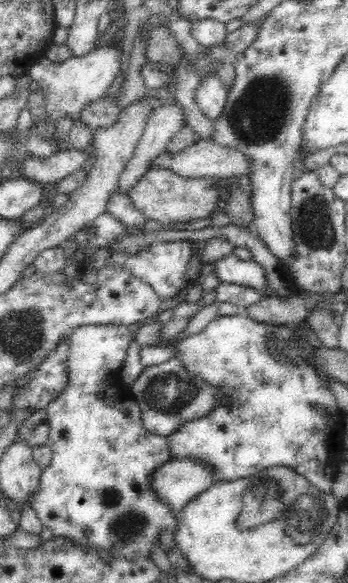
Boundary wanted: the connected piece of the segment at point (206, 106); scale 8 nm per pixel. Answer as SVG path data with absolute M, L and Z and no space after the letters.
M216 72L201 78L195 90L195 102L207 119L216 120L218 114L222 113L226 90L226 86Z

